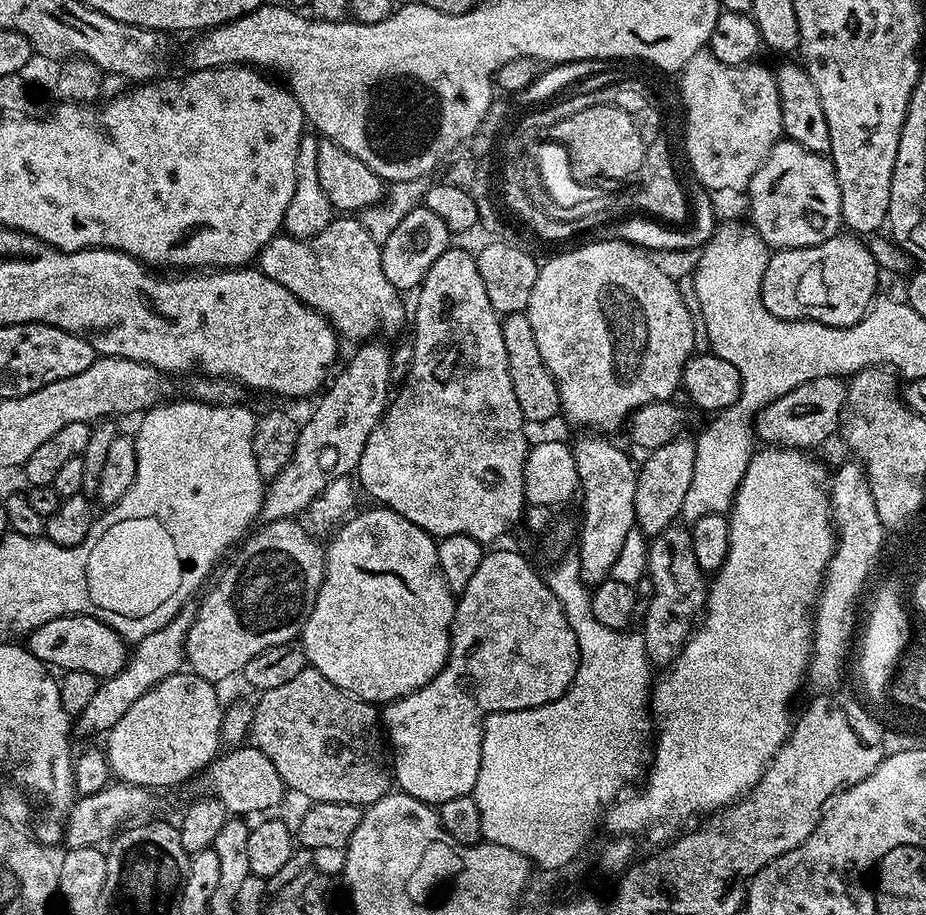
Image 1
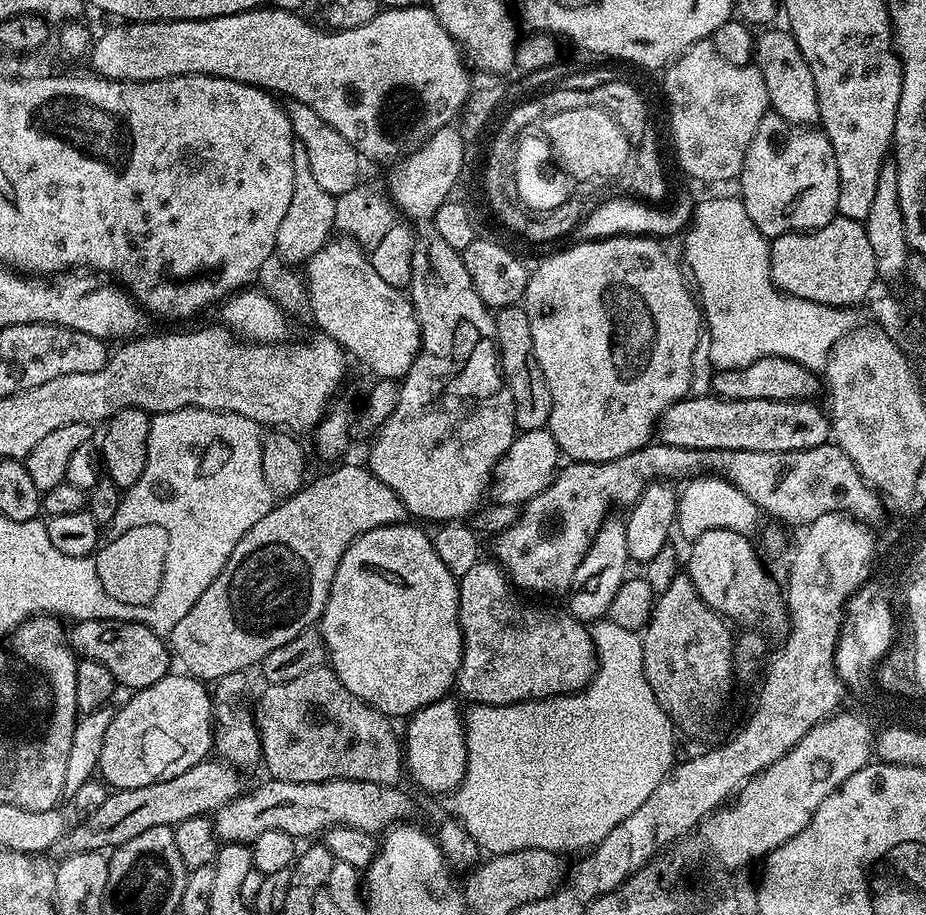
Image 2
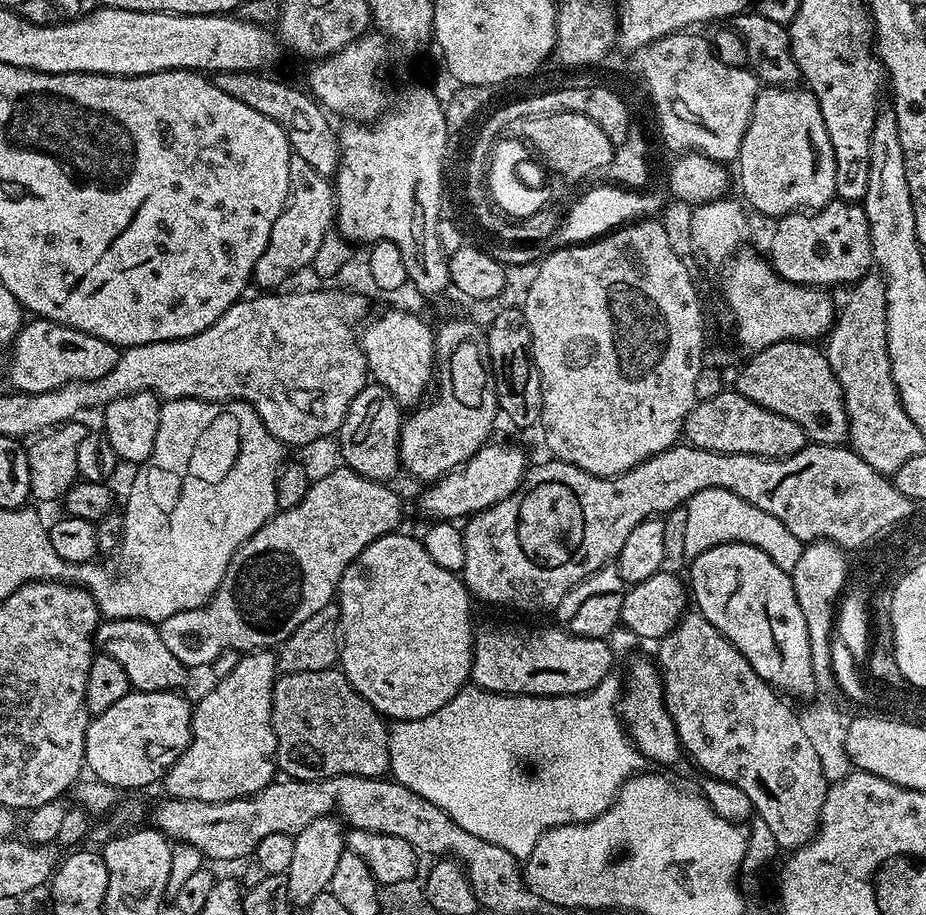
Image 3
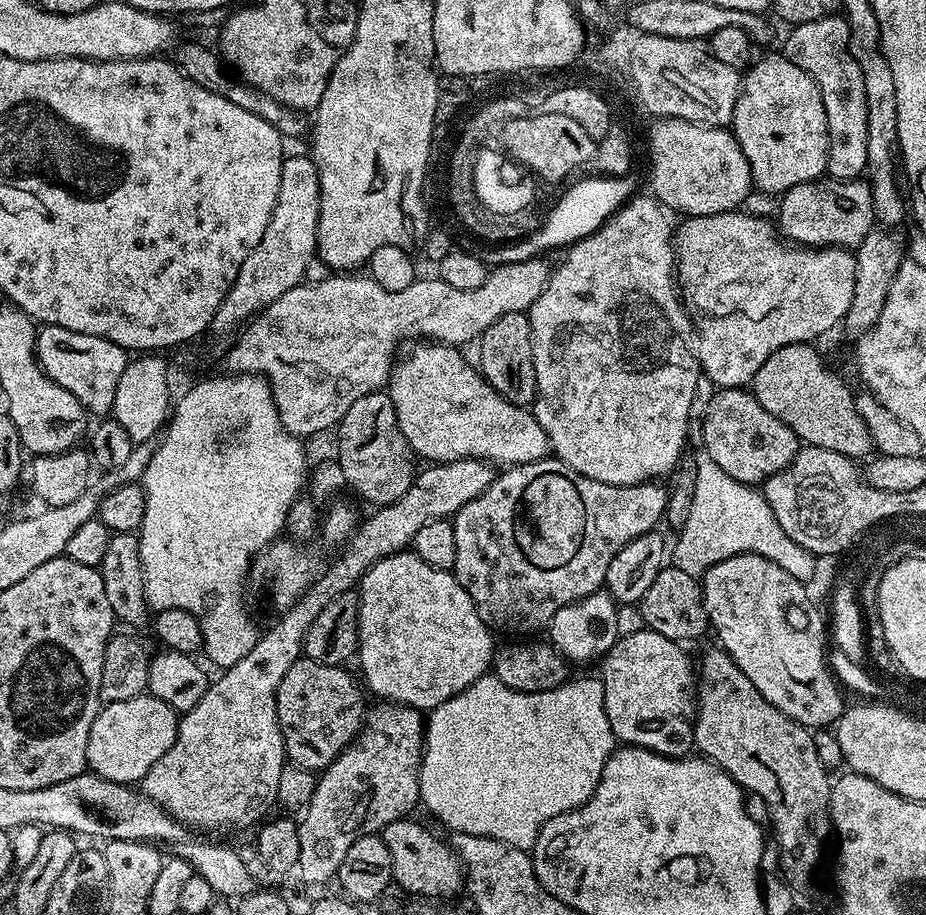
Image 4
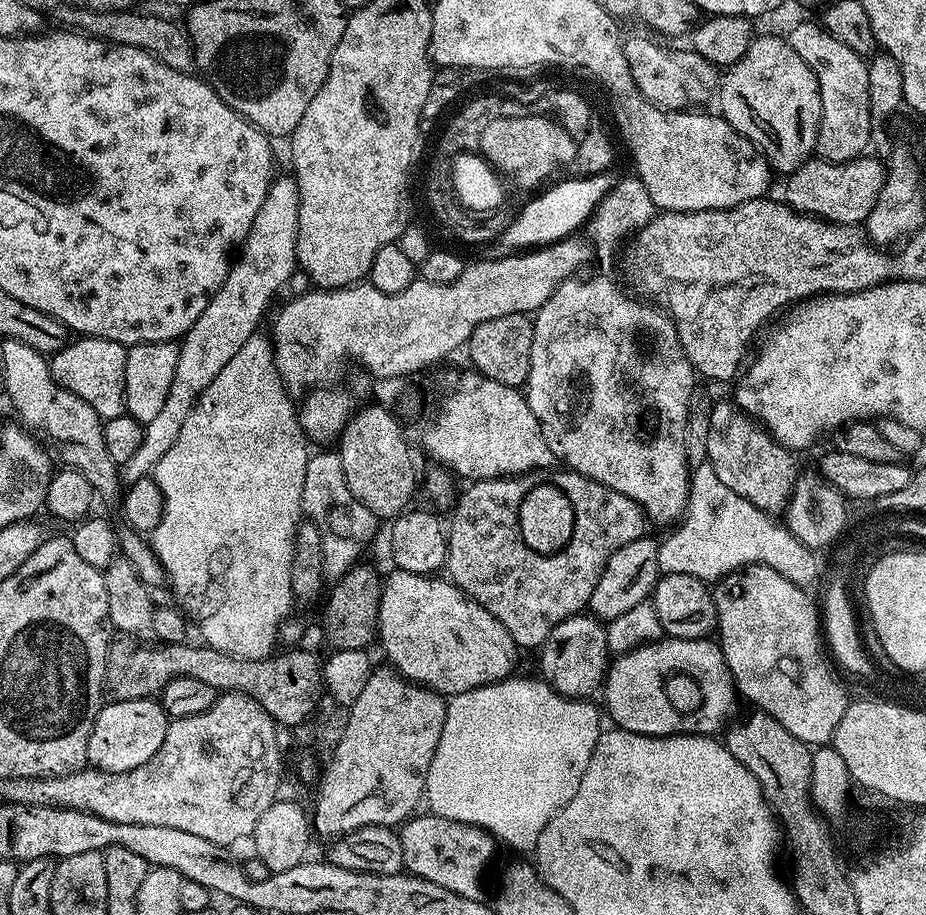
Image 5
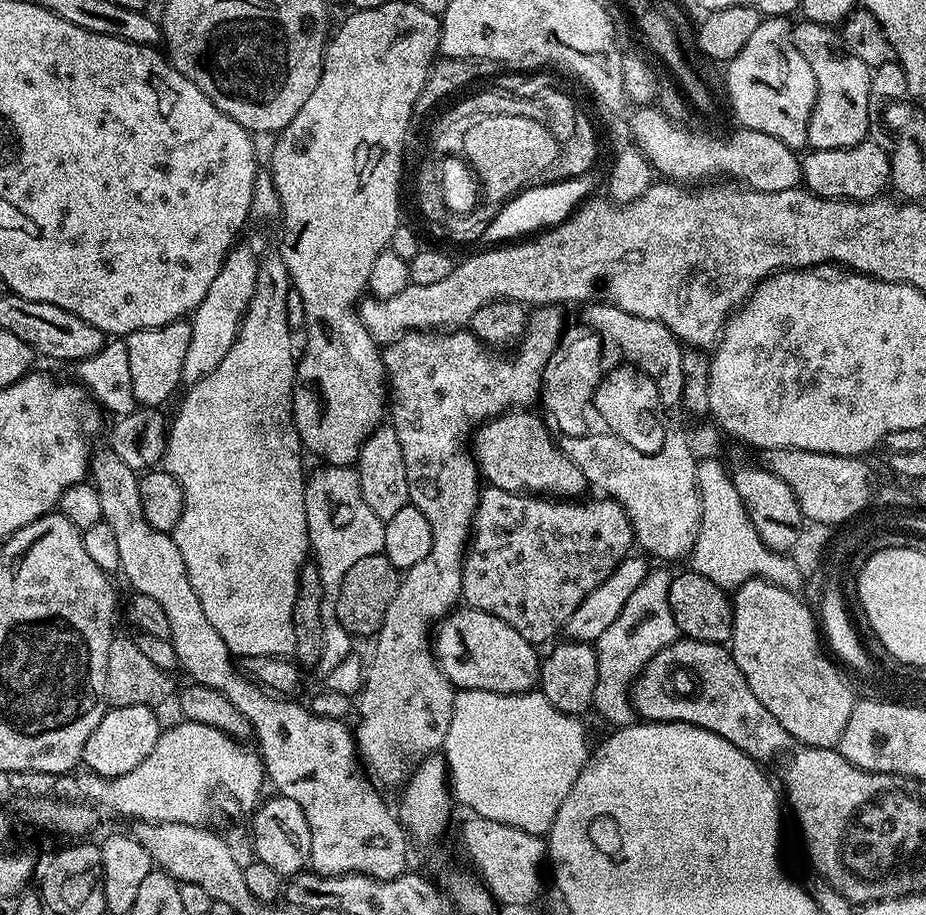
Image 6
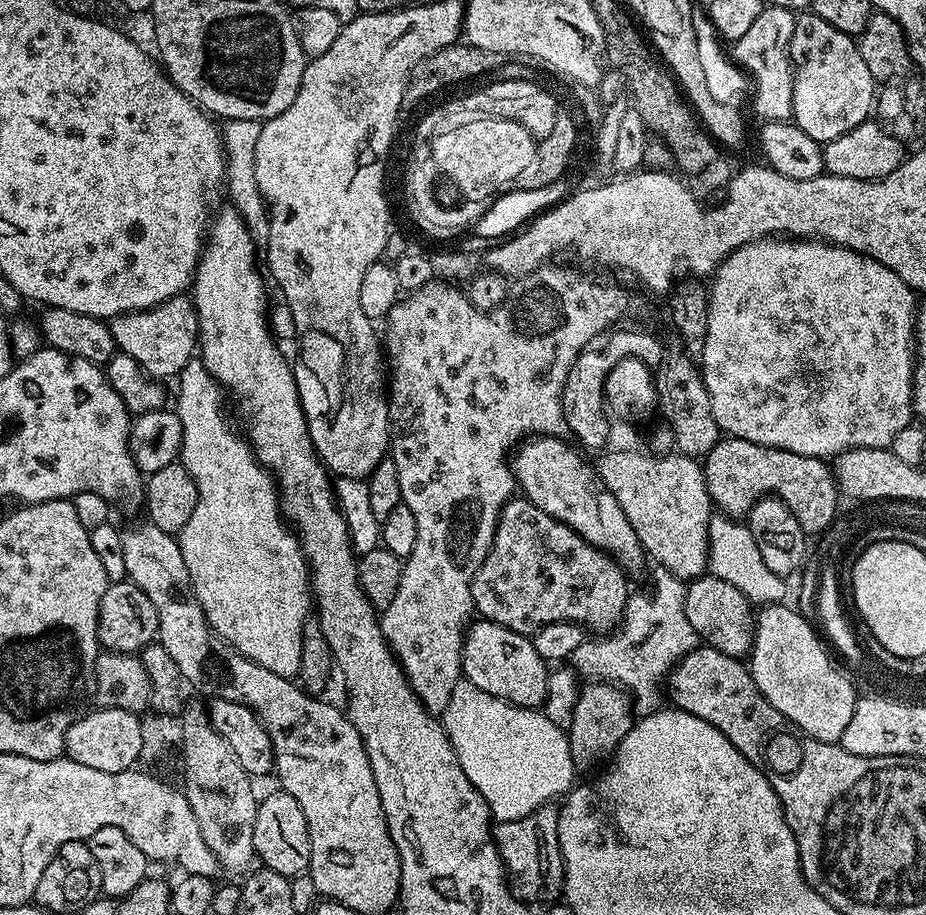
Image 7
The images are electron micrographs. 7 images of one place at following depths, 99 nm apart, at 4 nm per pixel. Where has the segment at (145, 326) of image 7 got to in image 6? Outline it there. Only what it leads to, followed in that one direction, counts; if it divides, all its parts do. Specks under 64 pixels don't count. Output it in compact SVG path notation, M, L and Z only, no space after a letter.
M187 319L175 320L170 322L166 326L158 326L157 328L147 328L146 330L138 330L137 332L132 332L126 338L126 343L128 345L128 353L130 354L130 382L134 382L134 398L136 399L137 405L146 408L160 408L164 406L164 403L171 398L176 392L176 387L181 387L182 381L180 375L182 374L182 362L186 362L186 350L190 347L190 330L192 329L191 323Z

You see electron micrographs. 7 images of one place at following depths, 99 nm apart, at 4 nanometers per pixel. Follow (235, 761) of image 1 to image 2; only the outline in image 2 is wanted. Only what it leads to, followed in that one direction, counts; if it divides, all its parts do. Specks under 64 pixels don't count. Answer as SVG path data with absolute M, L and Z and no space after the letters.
M209 758L190 766L190 770L174 778L159 780L150 786L109 791L106 802L102 802L98 810L87 813L81 819L84 821L80 826L73 825L67 835L52 847L51 855L63 858L83 852L104 852L130 842L130 838L138 838L138 834L145 830L154 830L154 826L172 828L186 818L215 812L245 791L246 785L240 776L243 776L241 769L234 768L219 758Z

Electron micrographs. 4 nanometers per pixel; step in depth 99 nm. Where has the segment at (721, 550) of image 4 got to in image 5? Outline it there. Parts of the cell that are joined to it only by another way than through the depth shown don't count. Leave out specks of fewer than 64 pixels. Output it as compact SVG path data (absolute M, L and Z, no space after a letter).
M704 463L691 469L688 486L688 506L682 519L665 540L659 541L658 566L661 573L681 572L705 582L718 582L729 572L736 572L748 564L770 566L770 570L778 570L782 578L790 578L799 588L811 589L811 584L822 576L822 564L816 561L817 553L798 540L783 523L777 522L767 512L758 510L754 502L746 502L742 494L734 494L730 486L725 486L718 474L714 474L714 466Z

